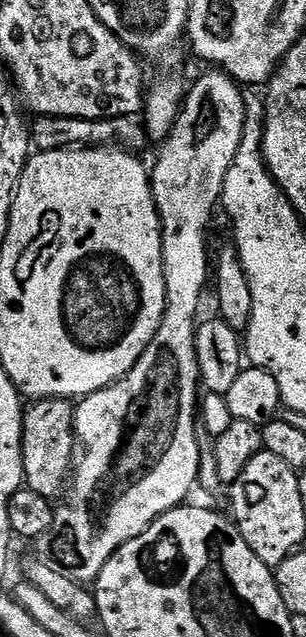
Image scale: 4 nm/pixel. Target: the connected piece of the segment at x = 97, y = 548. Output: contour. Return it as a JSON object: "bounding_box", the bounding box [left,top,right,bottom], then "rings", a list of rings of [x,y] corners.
{"bounding_box":[41,71,245,583],"rings":[[[222,71],[207,72],[211,73],[197,78],[195,86],[186,90],[185,100],[182,102],[179,116],[172,126],[171,133],[167,139],[158,146],[159,158],[156,159],[155,166],[152,164],[149,169],[151,197],[155,201],[155,209],[159,212],[159,226],[163,236],[163,274],[165,275],[167,302],[165,303],[165,315],[161,319],[161,327],[157,327],[157,335],[153,335],[153,339],[149,343],[149,347],[145,347],[141,359],[137,359],[135,366],[122,379],[116,381],[115,384],[110,385],[107,389],[91,393],[75,405],[75,435],[78,448],[81,450],[81,456],[73,469],[73,484],[65,493],[65,498],[67,497],[67,501],[71,505],[62,506],[60,504],[56,508],[53,527],[49,527],[47,536],[42,538],[41,541],[44,553],[42,553],[42,556],[47,564],[54,565],[62,573],[69,575],[73,580],[80,583],[94,582],[101,571],[101,567],[105,567],[105,563],[109,563],[109,559],[121,546],[129,543],[129,539],[137,539],[137,535],[144,533],[161,515],[165,515],[171,509],[178,509],[180,505],[184,504],[190,498],[187,496],[190,495],[191,488],[196,488],[199,480],[199,450],[201,442],[199,442],[200,434],[197,432],[197,396],[201,391],[201,382],[199,379],[197,351],[195,350],[195,330],[197,328],[195,316],[199,313],[199,300],[203,297],[203,288],[206,285],[208,288],[209,285],[209,269],[207,273],[207,223],[211,217],[211,212],[215,209],[215,205],[217,209],[217,206],[220,204],[223,188],[225,187],[225,175],[233,163],[233,155],[237,155],[237,147],[241,147],[241,135],[243,134],[243,124],[245,123],[244,90]]]}

